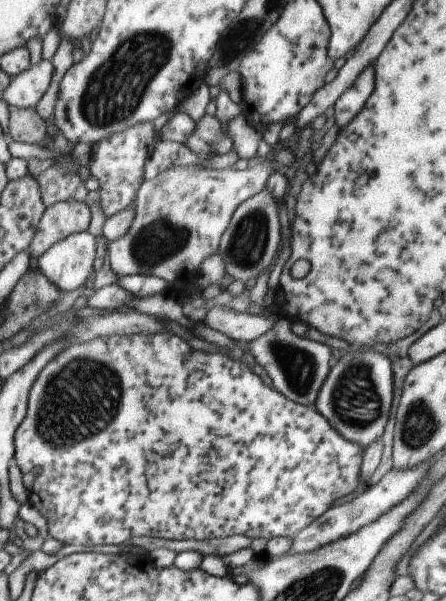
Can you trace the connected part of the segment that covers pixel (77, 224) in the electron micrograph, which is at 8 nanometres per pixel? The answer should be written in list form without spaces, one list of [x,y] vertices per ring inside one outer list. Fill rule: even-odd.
[[[71,199],[70,201],[59,201],[45,209],[35,236],[30,242],[30,253],[42,255],[49,247],[56,242],[84,231],[90,225],[92,217],[89,205],[85,201]]]

